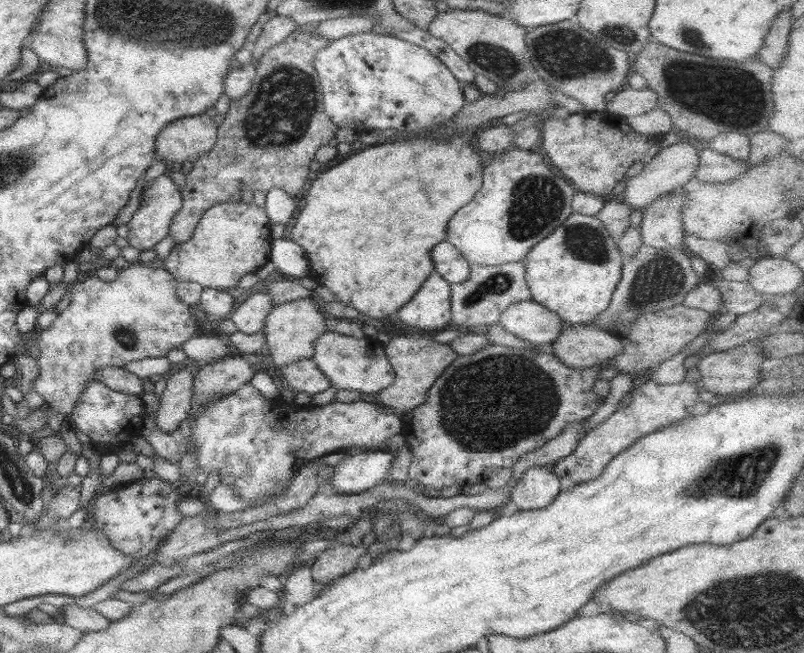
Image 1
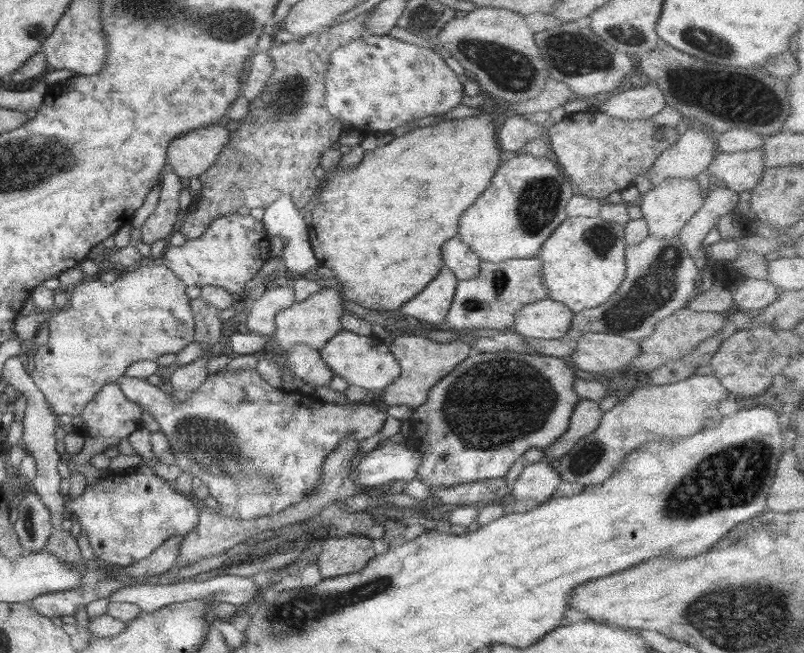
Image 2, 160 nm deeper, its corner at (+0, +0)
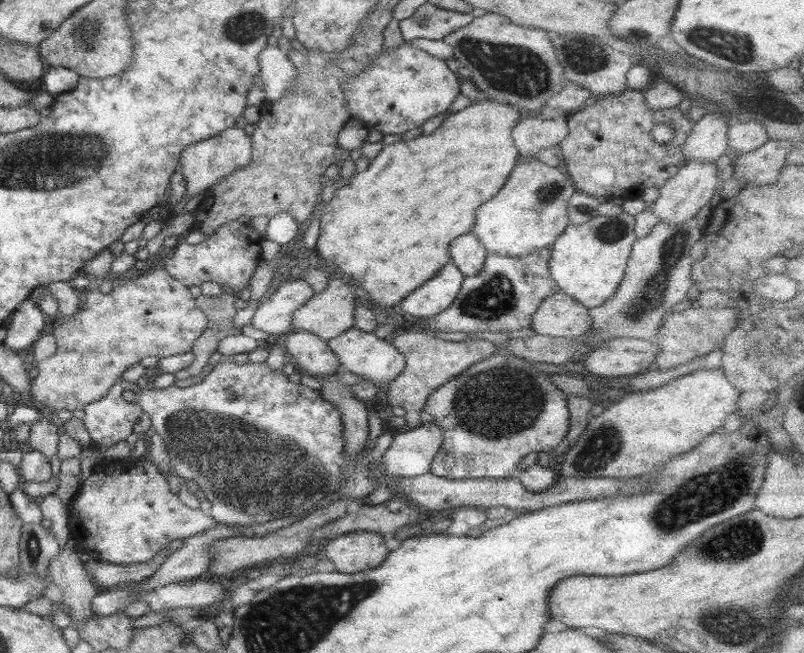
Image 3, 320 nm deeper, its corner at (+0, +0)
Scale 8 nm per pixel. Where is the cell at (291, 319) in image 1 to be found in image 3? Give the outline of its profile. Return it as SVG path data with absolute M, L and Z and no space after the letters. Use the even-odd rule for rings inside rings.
M341 274L338 278L330 280L328 287L322 293L314 294L314 297L308 300L308 303L292 313L292 323L290 323L292 330L290 332L311 332L314 336L318 336L326 342L334 339L354 326L355 300L356 296L354 296L348 276L344 277Z

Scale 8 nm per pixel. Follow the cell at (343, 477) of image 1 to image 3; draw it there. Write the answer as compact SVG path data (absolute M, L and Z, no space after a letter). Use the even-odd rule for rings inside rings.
M432 422L396 433L378 464L385 470L385 475L392 478L427 476L443 443L442 435L443 430Z

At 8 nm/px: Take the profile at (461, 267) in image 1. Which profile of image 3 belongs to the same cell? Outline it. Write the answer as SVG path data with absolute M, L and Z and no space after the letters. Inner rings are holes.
M466 234L458 236L450 244L452 262L460 269L462 276L476 276L483 267L487 248L477 239L477 236Z

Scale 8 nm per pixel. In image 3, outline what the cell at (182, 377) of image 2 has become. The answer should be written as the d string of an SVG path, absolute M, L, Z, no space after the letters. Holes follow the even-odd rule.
M225 288L222 296L218 298L201 295L194 300L197 308L206 316L206 330L196 339L192 348L191 352L196 358L190 366L175 372L176 380L186 380L200 374L211 355L217 351L219 343L226 336L242 332L240 327L236 328L232 324L236 312L234 302L238 297L239 292Z

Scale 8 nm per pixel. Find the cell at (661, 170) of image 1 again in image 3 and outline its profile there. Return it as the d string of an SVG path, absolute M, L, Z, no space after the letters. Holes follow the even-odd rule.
M710 110L696 121L682 147L687 160L715 163L720 156L730 154L728 125L718 110Z

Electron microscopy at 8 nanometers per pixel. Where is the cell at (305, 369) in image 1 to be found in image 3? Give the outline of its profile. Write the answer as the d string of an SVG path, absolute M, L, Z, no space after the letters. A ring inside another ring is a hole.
M289 332L281 339L287 354L293 356L303 374L323 378L336 373L341 366L326 341L311 332Z

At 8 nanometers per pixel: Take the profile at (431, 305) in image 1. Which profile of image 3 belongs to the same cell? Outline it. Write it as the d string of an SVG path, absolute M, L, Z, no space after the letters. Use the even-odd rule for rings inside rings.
M450 261L428 282L410 292L398 307L402 316L434 317L446 311L460 293L462 282L460 269Z

